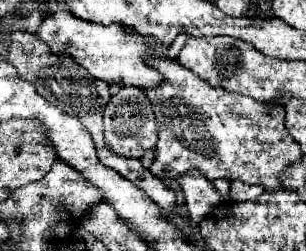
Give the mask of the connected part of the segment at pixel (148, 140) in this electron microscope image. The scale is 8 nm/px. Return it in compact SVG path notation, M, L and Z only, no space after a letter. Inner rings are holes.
M123 87L119 89L103 113L103 131L105 143L113 153L123 157L141 157L145 151L151 151L157 143L157 121L153 115L153 107L145 97L145 91L139 87Z

